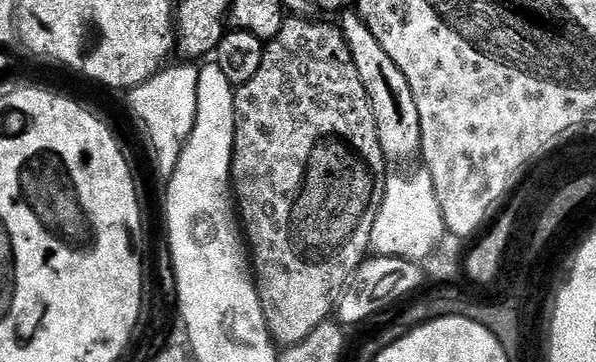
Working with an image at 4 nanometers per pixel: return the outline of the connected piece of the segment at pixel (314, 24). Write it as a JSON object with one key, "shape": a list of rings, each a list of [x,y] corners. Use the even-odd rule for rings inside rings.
{"shape":[[[287,18],[281,23],[279,34],[265,44],[263,62],[259,62],[259,71],[251,82],[240,85],[234,98],[237,111],[237,129],[233,143],[233,194],[236,207],[239,209],[239,220],[243,225],[243,235],[251,253],[251,267],[257,282],[257,293],[263,306],[263,314],[267,322],[267,330],[273,336],[274,344],[288,346],[303,342],[315,326],[326,323],[334,315],[338,299],[357,268],[370,255],[371,226],[375,226],[375,218],[379,214],[379,206],[383,202],[385,181],[387,179],[387,161],[380,149],[379,137],[376,134],[375,116],[371,110],[371,102],[367,90],[363,90],[363,82],[359,78],[359,70],[355,70],[355,62],[351,58],[351,50],[347,46],[344,34],[336,23],[320,24],[314,18]]]}

